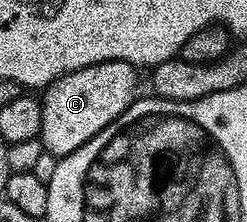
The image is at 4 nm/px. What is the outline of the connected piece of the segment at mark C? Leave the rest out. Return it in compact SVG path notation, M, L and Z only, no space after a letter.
M102 61L58 77L53 84L46 86L41 97L43 106L38 136L44 150L57 158L64 157L89 143L97 131L109 127L109 123L120 117L137 99L135 84L139 77L135 73L138 73L136 66L124 61Z

